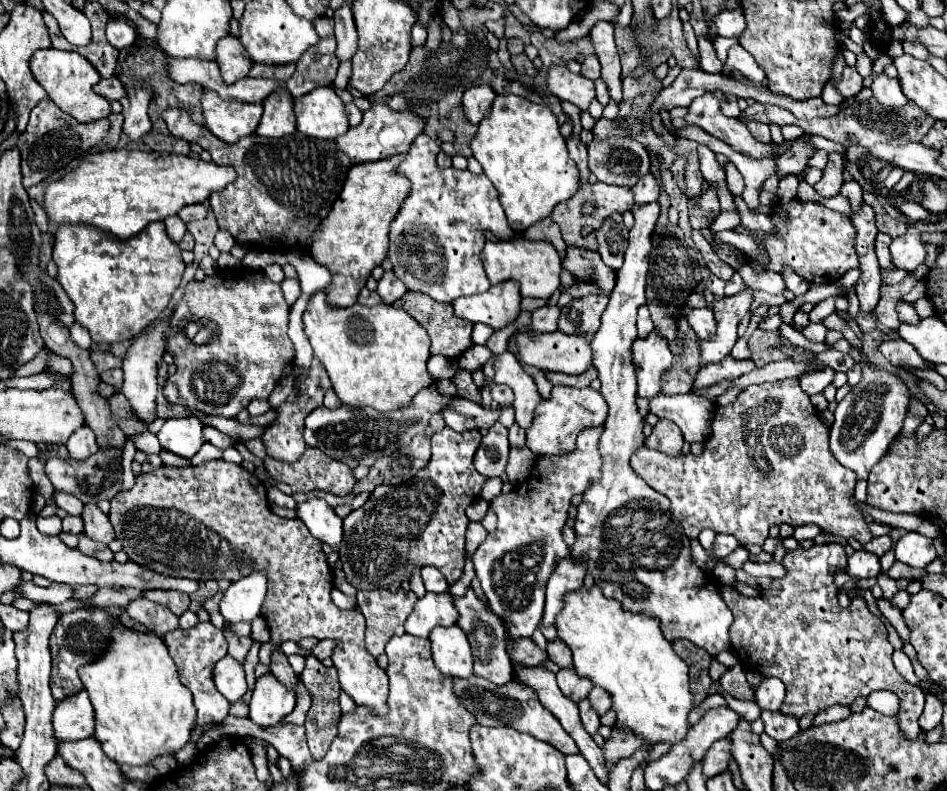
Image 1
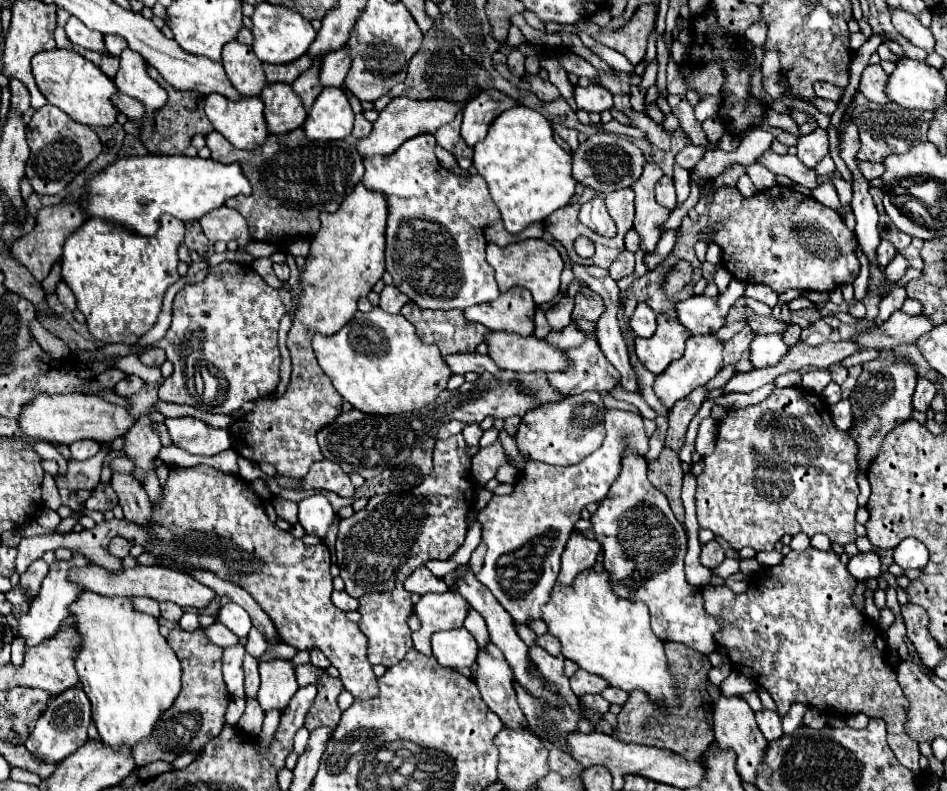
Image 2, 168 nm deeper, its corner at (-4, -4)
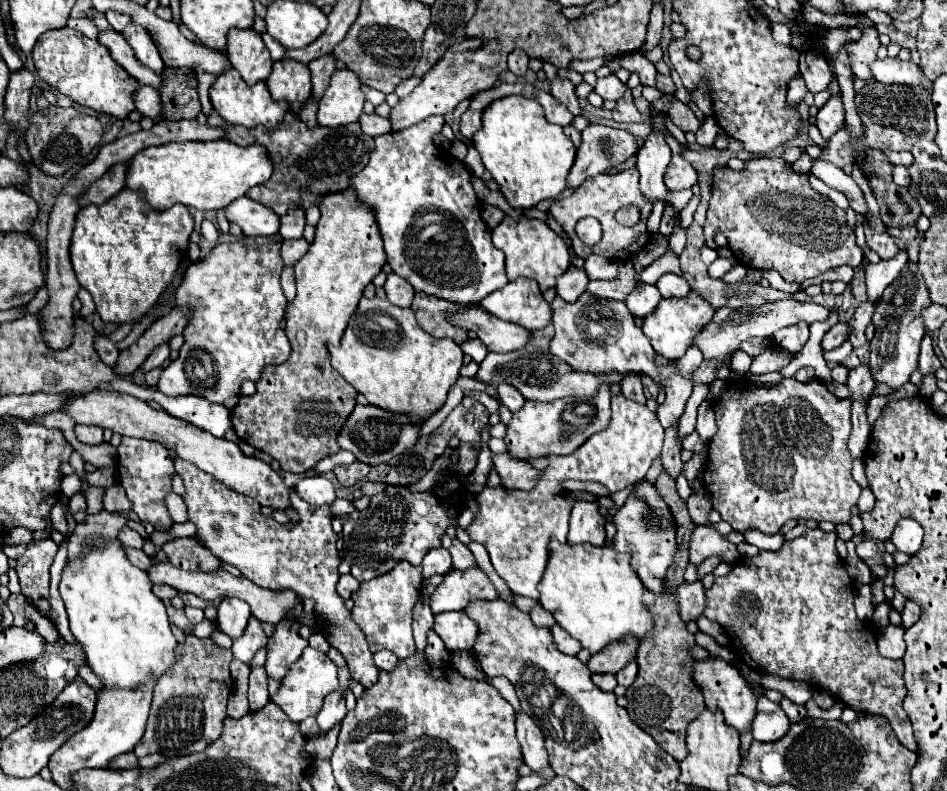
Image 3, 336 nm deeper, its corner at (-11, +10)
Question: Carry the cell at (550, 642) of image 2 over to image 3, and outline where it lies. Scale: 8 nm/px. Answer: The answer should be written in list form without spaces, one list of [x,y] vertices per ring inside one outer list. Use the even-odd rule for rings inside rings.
[[[537,604],[531,612],[529,612],[529,616],[531,616],[531,620],[537,624],[537,626],[551,626],[553,622],[555,622],[555,618],[551,616],[551,612],[547,612],[541,604]]]

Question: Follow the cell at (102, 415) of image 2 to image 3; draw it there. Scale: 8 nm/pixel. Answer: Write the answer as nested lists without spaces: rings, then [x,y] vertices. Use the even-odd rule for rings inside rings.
[[[93,390],[83,396],[75,396],[67,402],[65,412],[75,418],[77,424],[95,424],[101,428],[109,428],[121,436],[131,436],[131,438],[145,438],[145,440],[155,440],[163,444],[167,450],[173,450],[179,458],[195,464],[199,470],[211,474],[215,480],[223,482],[227,488],[245,494],[259,502],[261,506],[269,506],[273,510],[289,510],[291,508],[291,488],[285,486],[283,478],[265,462],[245,456],[235,442],[229,442],[225,438],[215,438],[209,432],[179,420],[163,410],[151,408],[147,402],[129,396],[129,394],[119,394],[119,392],[103,392],[103,390]]]

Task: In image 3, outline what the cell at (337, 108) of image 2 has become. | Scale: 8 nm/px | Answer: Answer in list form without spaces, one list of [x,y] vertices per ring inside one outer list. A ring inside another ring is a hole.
[[[343,68],[331,76],[329,88],[319,100],[317,122],[319,126],[337,128],[357,122],[363,114],[365,94],[361,92],[361,80],[355,72]]]

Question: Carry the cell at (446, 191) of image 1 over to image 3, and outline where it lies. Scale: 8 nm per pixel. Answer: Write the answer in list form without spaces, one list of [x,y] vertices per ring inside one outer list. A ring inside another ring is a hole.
[[[429,116],[411,128],[375,138],[375,152],[371,154],[369,164],[359,174],[351,176],[349,188],[361,204],[373,210],[383,238],[387,264],[397,276],[405,278],[419,292],[427,292],[455,304],[479,304],[487,294],[509,282],[505,274],[505,256],[493,246],[491,230],[481,218],[481,206],[471,184],[469,168],[447,150],[435,148],[433,144],[433,136],[441,132],[443,124],[443,116]]]

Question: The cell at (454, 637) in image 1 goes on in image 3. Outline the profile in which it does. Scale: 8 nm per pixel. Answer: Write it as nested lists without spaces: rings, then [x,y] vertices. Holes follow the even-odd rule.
[[[459,610],[435,614],[433,630],[445,642],[447,650],[465,650],[465,652],[471,652],[475,636],[477,636],[475,622],[471,618],[467,618]]]

